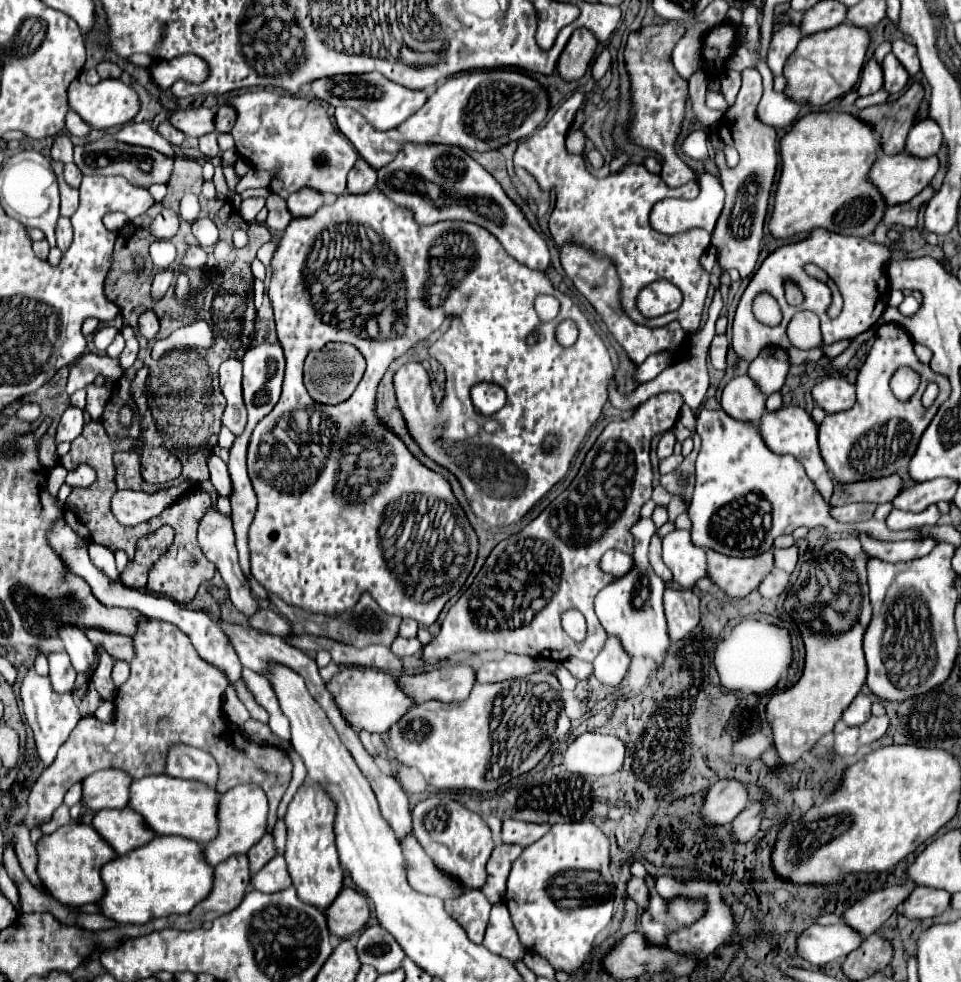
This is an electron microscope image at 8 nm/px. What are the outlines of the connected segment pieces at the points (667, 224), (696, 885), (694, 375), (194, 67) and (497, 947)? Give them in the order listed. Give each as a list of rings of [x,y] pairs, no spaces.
[[[701,173],[699,175],[700,193],[697,199],[693,201],[677,201],[677,199],[663,199],[659,201],[653,211],[651,211],[651,227],[657,229],[659,233],[665,233],[665,235],[677,235],[677,233],[683,233],[683,231],[689,231],[689,229],[705,229],[709,231],[709,235],[713,235],[713,229],[715,229],[715,223],[723,211],[723,199],[725,199],[725,193],[723,193],[723,187],[719,183],[717,177],[713,177],[711,173]]]
[[[663,875],[663,877],[657,879],[657,891],[666,900],[676,895],[682,895],[690,898],[703,898],[707,903],[707,911],[699,917],[699,921],[671,933],[671,949],[679,949],[679,951],[685,951],[685,953],[699,953],[699,957],[705,959],[705,955],[713,953],[717,947],[721,947],[721,945],[725,945],[729,941],[729,937],[733,933],[733,913],[731,913],[731,907],[727,907],[723,903],[717,883],[701,881],[701,879],[693,879],[689,883],[677,883],[675,879]]]
[[[717,291],[715,297],[713,297],[713,303],[711,303],[711,307],[709,307],[709,317],[707,317],[703,329],[699,329],[699,331],[691,337],[691,351],[689,351],[689,355],[683,357],[681,361],[677,361],[675,365],[671,365],[669,369],[665,369],[665,371],[663,371],[659,377],[655,377],[653,381],[639,385],[639,387],[637,387],[633,393],[629,393],[629,395],[621,395],[621,393],[617,391],[616,381],[612,379],[609,382],[608,395],[609,401],[613,403],[613,407],[617,407],[617,409],[621,409],[621,411],[631,411],[631,409],[637,409],[643,401],[647,401],[649,397],[657,395],[657,393],[677,392],[683,395],[683,399],[685,399],[685,403],[691,407],[693,415],[697,415],[697,411],[699,411],[699,407],[701,407],[701,403],[703,403],[703,399],[705,399],[707,387],[709,387],[707,353],[709,353],[709,343],[711,343],[711,339],[715,337],[715,321],[717,321],[717,317],[719,317],[719,313],[721,313],[721,307],[723,307],[723,301],[721,301],[721,295],[719,295],[719,291]]]
[[[183,55],[151,65],[151,75],[161,89],[169,89],[179,79],[189,83],[203,83],[203,79],[207,79],[207,73],[207,63],[195,55]]]
[[[495,903],[491,909],[491,917],[489,917],[483,945],[487,949],[491,949],[491,953],[505,957],[511,963],[521,961],[527,953],[527,949],[521,945],[521,941],[517,937],[511,915],[507,913],[507,907],[503,903]]]

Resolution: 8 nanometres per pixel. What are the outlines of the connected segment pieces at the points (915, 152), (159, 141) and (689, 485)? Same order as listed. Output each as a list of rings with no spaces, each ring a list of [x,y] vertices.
[[[925,119],[925,121],[919,121],[915,125],[915,129],[909,131],[905,149],[913,157],[925,157],[927,159],[927,157],[937,155],[941,145],[943,145],[943,135],[941,135],[939,125],[933,119]]]
[[[129,123],[117,133],[113,133],[113,139],[127,143],[127,145],[141,145],[141,147],[155,149],[165,157],[177,155],[173,147],[167,141],[163,141],[163,137],[159,137],[159,133],[155,133],[155,129],[151,129],[147,123]]]
[[[697,433],[693,435],[693,441],[695,441],[693,453],[691,453],[689,457],[685,457],[685,461],[681,463],[681,467],[679,467],[675,473],[669,473],[669,475],[663,475],[663,477],[661,477],[661,485],[663,485],[669,493],[681,495],[685,501],[689,501],[689,499],[691,499],[691,493],[693,493],[695,459],[697,459],[697,453],[699,453],[699,447],[701,447]]]

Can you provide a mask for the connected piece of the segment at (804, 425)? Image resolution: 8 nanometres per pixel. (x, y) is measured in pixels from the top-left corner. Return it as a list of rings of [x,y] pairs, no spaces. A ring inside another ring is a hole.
[[[783,407],[775,413],[765,413],[759,421],[759,433],[765,441],[765,445],[777,453],[777,455],[793,455],[807,471],[807,475],[811,477],[811,481],[821,489],[825,501],[827,501],[829,508],[832,508],[829,503],[829,495],[831,495],[831,489],[833,489],[833,481],[831,481],[831,475],[823,463],[823,457],[819,453],[819,445],[817,445],[817,425],[815,421],[811,419],[811,415],[801,409],[801,407]]]

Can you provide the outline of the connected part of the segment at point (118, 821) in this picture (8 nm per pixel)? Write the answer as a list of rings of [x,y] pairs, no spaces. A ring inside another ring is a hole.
[[[127,807],[103,809],[93,815],[91,825],[117,851],[117,855],[133,851],[155,837],[155,833],[151,833],[147,825],[143,825],[143,819],[139,817],[139,813],[131,813],[131,809]]]

